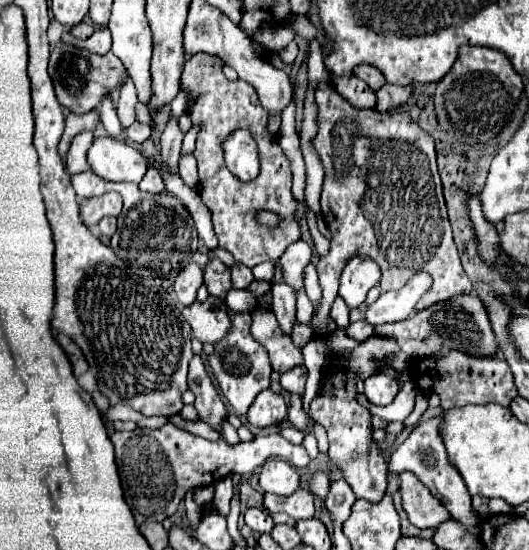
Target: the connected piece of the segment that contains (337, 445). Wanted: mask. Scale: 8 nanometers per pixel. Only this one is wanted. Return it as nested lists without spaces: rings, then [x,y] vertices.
[[[371,335],[365,343],[359,345],[359,349],[345,351],[343,359],[335,361],[333,375],[329,383],[323,387],[323,391],[311,401],[311,417],[321,423],[327,429],[329,435],[329,457],[331,461],[343,469],[343,477],[353,489],[357,499],[367,499],[371,503],[381,501],[387,487],[387,463],[379,455],[377,443],[371,439],[371,415],[365,407],[361,407],[355,401],[355,375],[361,379],[367,379],[375,373],[373,359],[385,359],[389,353],[395,353],[397,345],[393,339]]]

